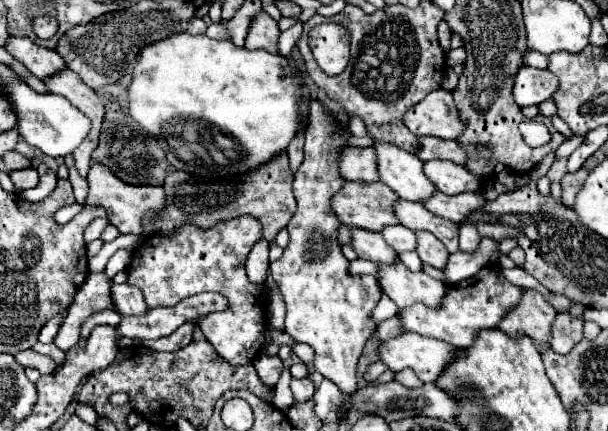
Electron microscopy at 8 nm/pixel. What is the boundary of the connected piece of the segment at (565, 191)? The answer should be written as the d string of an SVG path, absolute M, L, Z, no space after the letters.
M580 168L578 172L574 174L566 174L562 178L562 202L572 208L574 206L574 198L576 198L576 192L582 188L582 170L584 170L584 180L588 176L588 170L586 168Z

